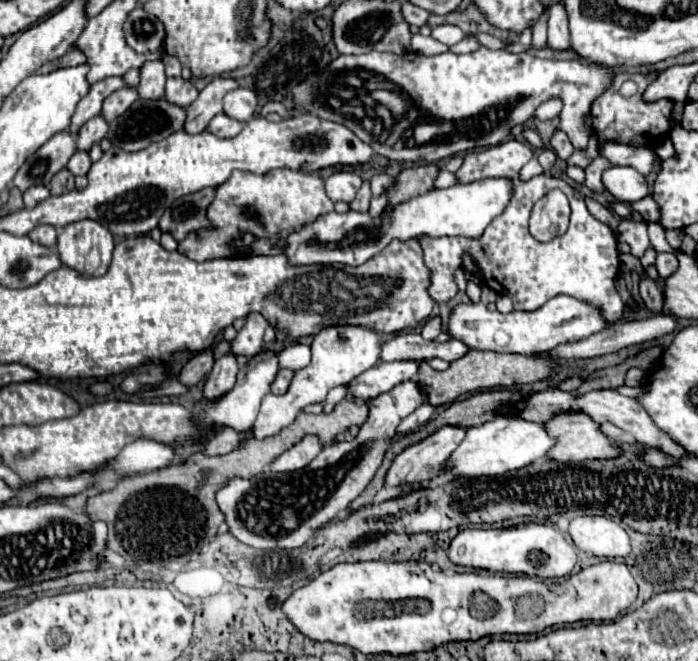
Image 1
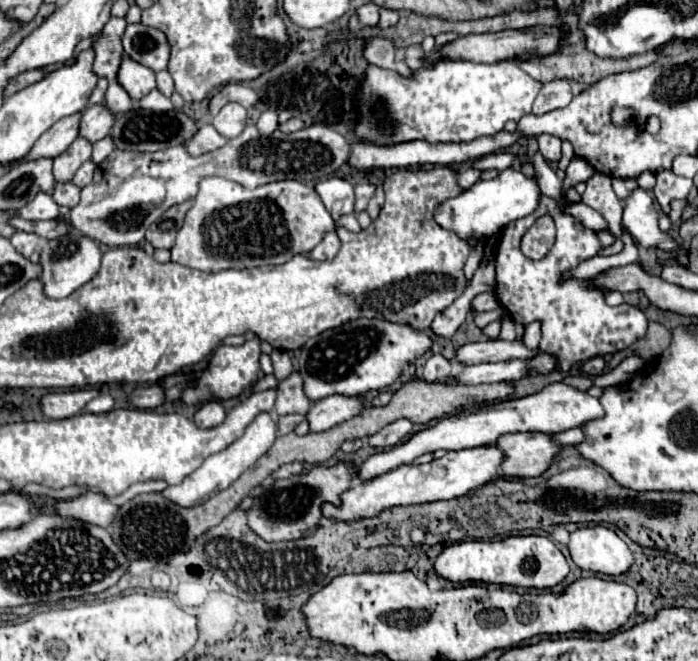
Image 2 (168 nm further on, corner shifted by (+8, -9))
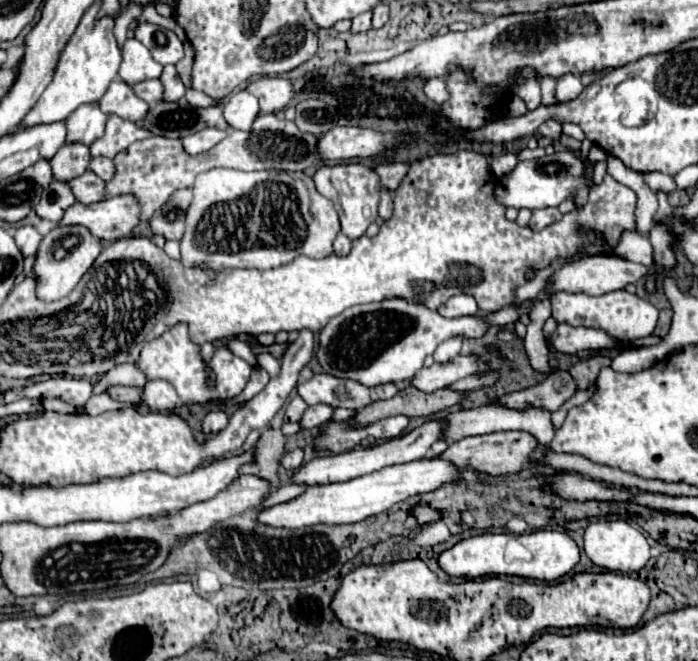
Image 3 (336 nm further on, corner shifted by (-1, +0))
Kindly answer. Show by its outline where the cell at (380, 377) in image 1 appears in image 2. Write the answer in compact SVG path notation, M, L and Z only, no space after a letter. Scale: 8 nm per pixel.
M329 395L313 403L307 413L311 431L327 431L357 417L365 409L363 395Z

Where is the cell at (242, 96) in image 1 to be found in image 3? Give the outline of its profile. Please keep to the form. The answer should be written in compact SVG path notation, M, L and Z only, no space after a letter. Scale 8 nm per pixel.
M248 90L234 92L230 100L224 104L224 118L236 130L252 128L252 122L256 120L258 114L260 114L258 100Z

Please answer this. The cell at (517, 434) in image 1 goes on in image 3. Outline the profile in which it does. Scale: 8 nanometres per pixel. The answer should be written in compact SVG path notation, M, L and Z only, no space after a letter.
M424 458L408 464L398 464L348 482L308 486L298 498L264 508L258 514L258 524L274 526L274 528L304 528L312 524L356 524L362 522L364 518L386 512L396 502L402 502L410 496L432 492L446 482L456 482L460 480L460 476L462 472L458 472L450 462L438 458Z

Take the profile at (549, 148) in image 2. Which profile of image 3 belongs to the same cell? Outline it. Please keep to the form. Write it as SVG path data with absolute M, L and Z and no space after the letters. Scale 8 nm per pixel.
M546 120L540 128L538 128L538 134L540 136L548 136L548 138L552 138L554 142L560 138L560 134L562 134L562 126L560 126L560 122L558 120Z

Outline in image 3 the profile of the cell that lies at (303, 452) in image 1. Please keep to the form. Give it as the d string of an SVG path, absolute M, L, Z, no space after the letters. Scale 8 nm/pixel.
M294 448L294 450L290 450L290 452L286 452L282 456L282 462L280 464L286 470L296 470L296 468L300 468L304 464L304 452L300 448Z

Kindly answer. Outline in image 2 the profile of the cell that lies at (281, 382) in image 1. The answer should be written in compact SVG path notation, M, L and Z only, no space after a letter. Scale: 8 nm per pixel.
M293 371L289 377L279 381L277 401L275 401L275 413L277 415L307 413L309 407L311 407L311 401L303 393L303 379L297 371Z

